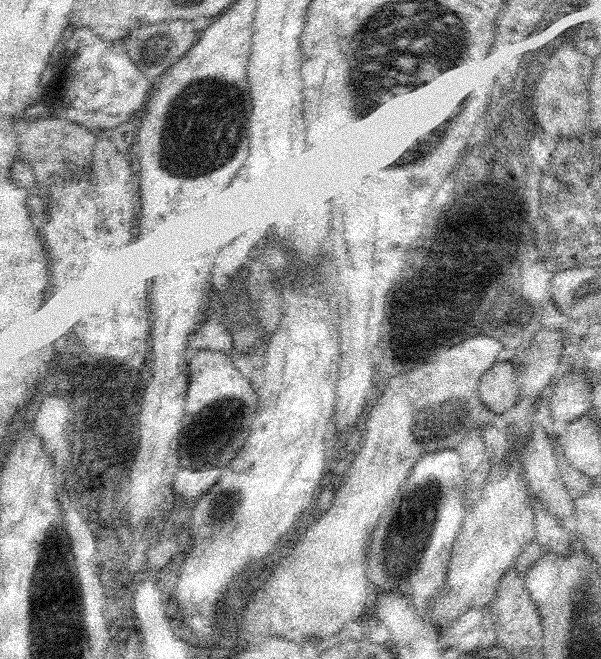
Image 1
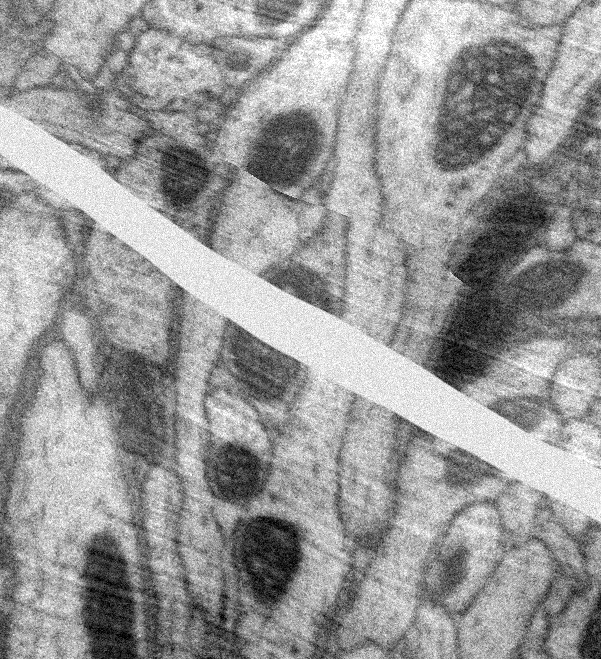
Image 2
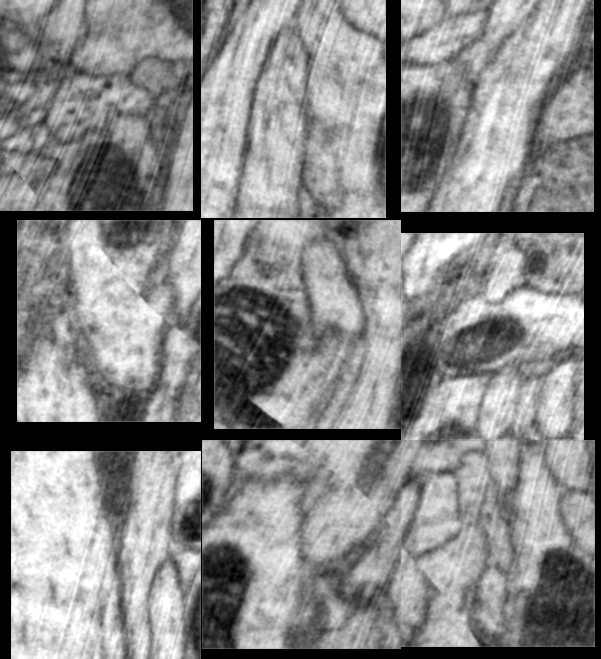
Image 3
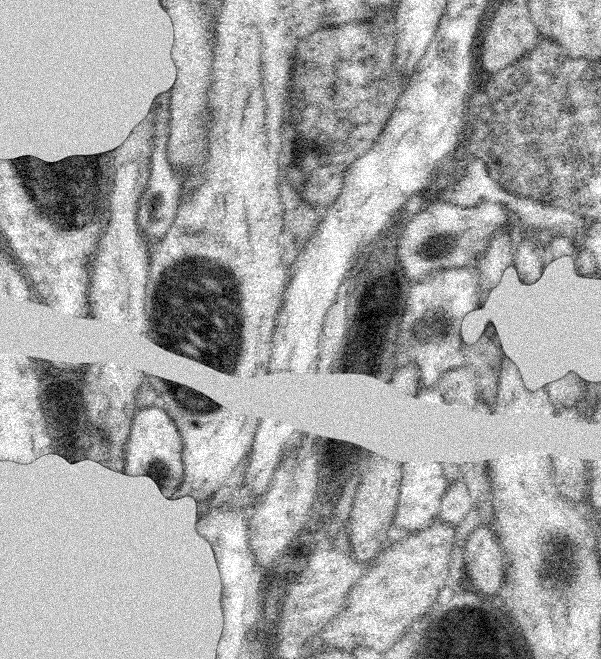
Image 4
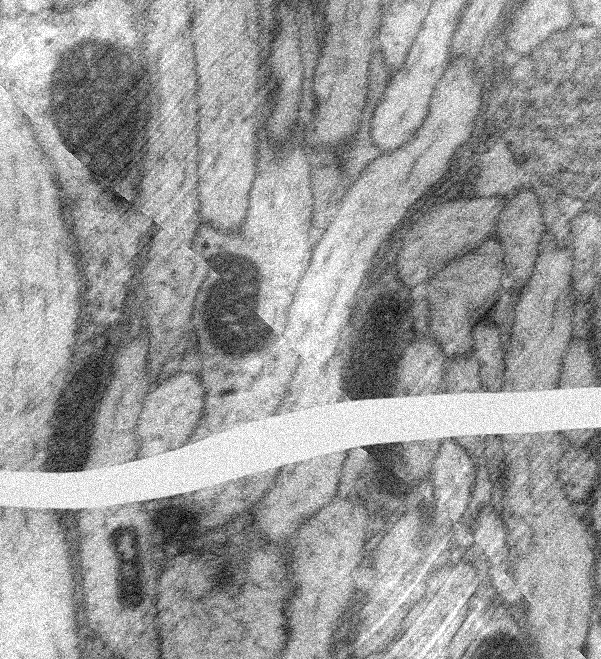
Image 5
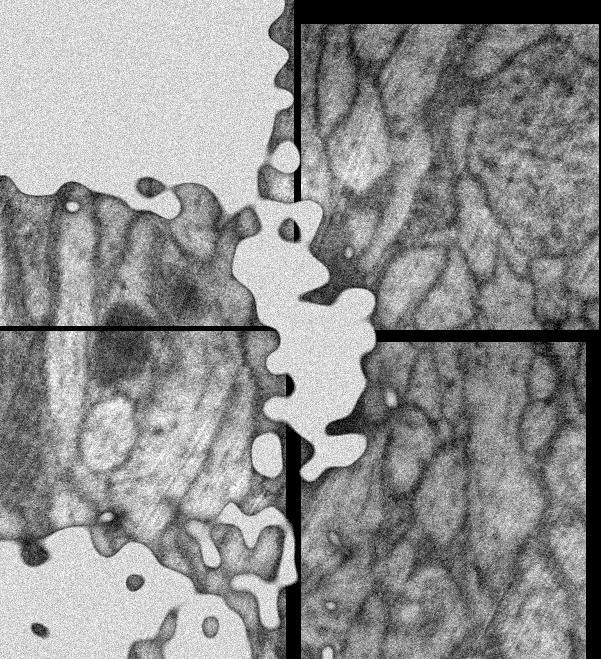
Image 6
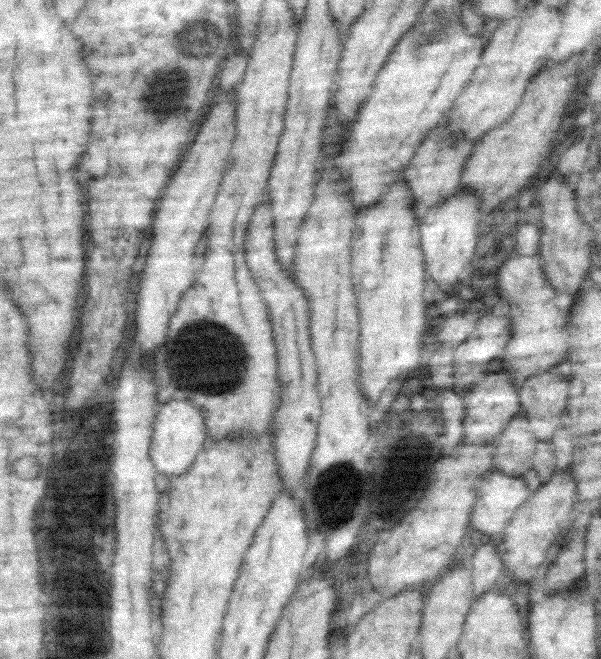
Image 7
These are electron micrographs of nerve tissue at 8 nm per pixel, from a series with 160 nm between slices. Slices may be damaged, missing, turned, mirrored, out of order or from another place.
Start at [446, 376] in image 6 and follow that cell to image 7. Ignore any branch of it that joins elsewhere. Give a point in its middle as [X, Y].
[545, 398]

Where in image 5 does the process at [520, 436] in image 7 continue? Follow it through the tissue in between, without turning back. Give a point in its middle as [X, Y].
[465, 385]

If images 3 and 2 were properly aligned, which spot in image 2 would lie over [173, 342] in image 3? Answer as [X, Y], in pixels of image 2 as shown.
[177, 314]

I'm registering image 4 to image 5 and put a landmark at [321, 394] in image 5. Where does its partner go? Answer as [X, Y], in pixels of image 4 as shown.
[272, 454]

